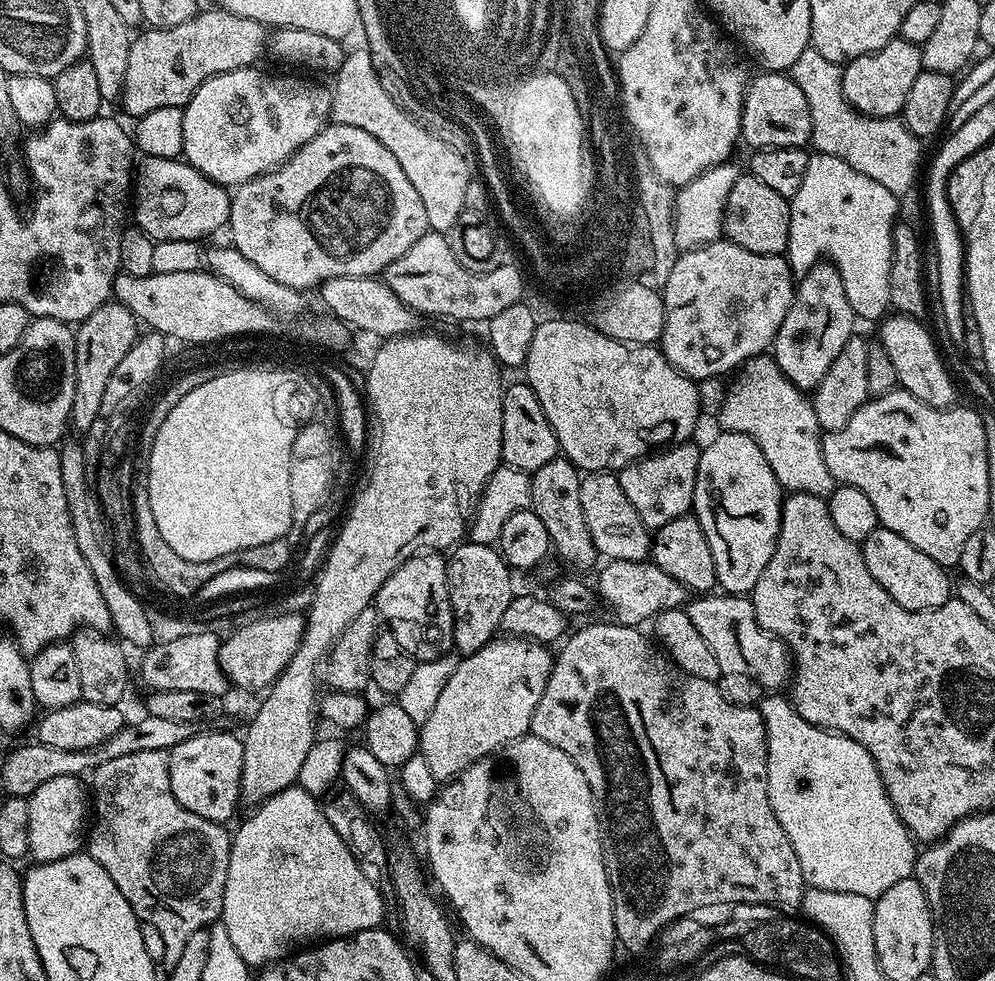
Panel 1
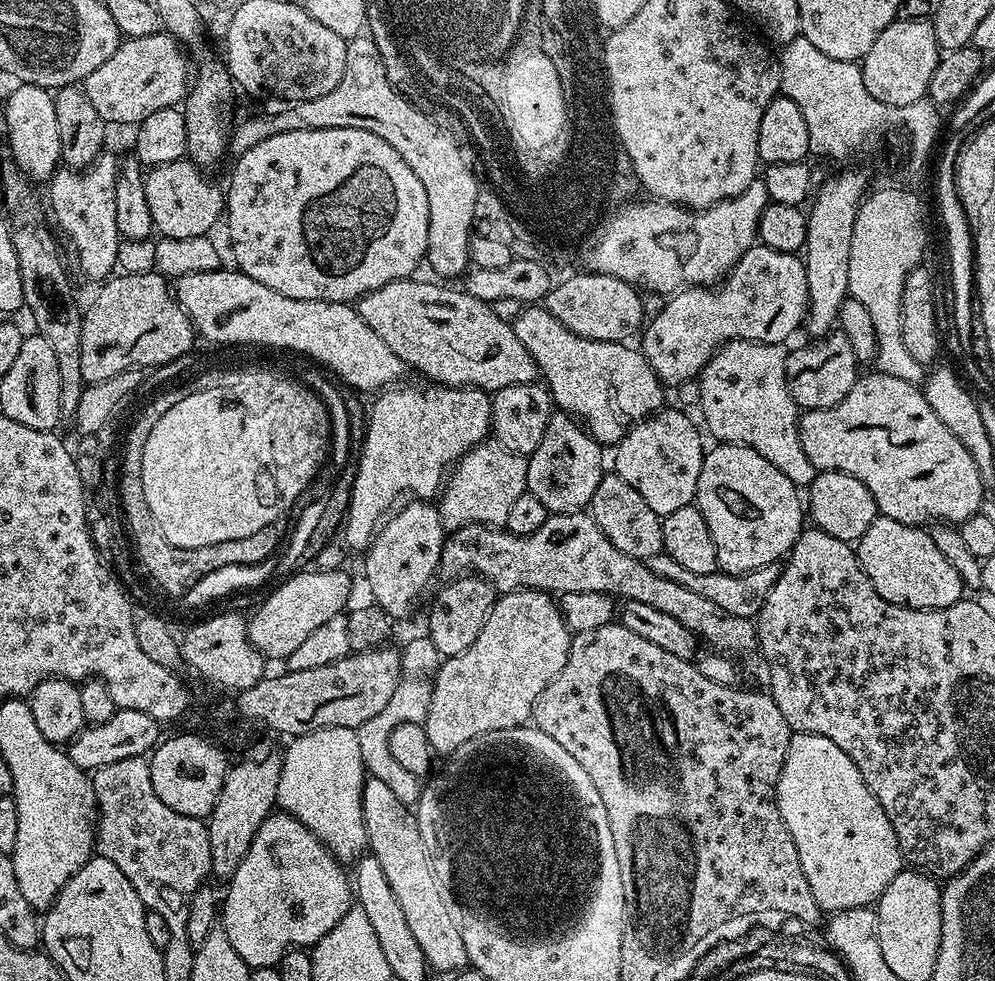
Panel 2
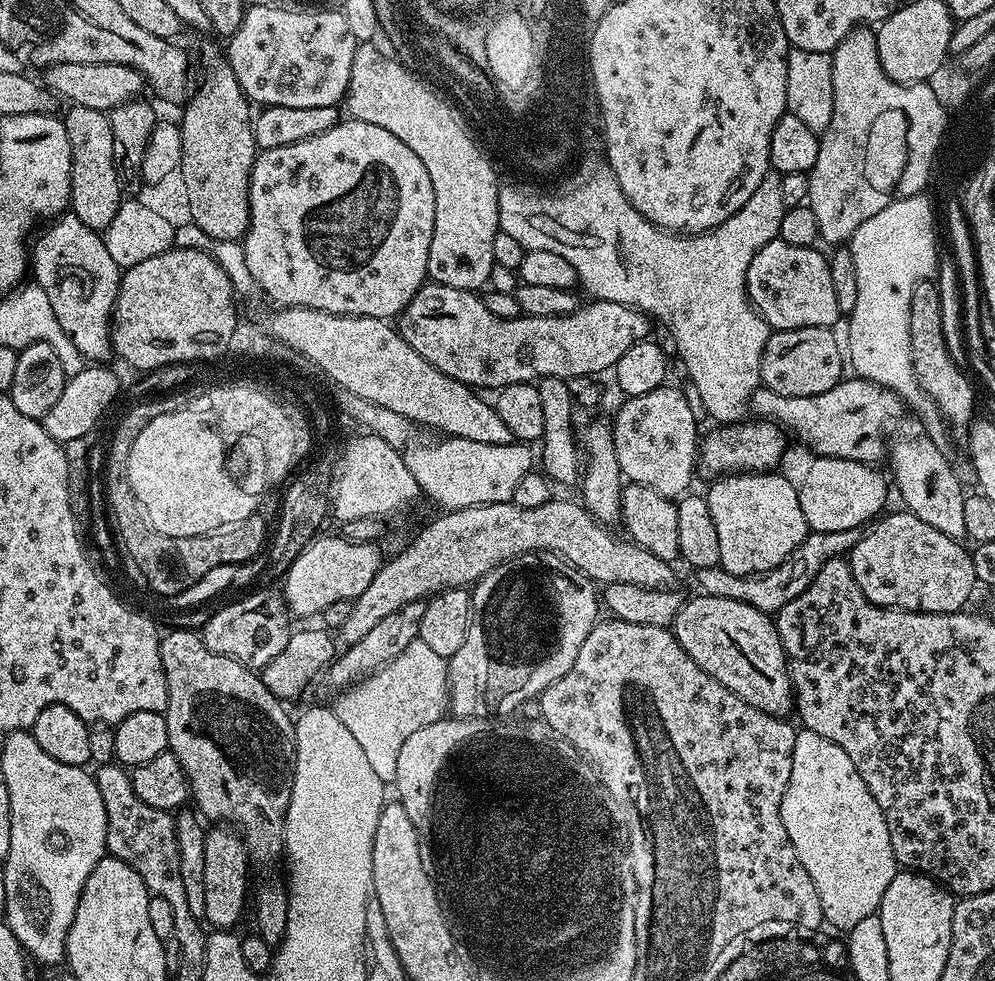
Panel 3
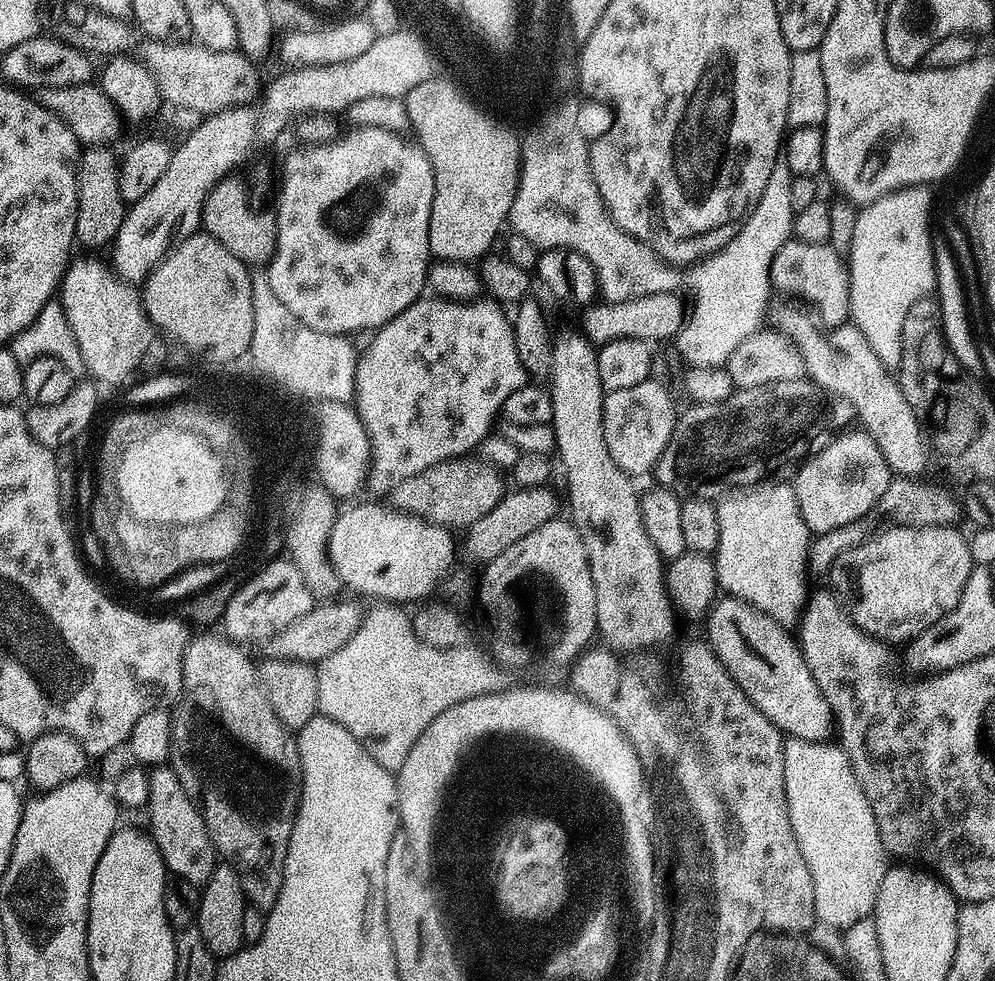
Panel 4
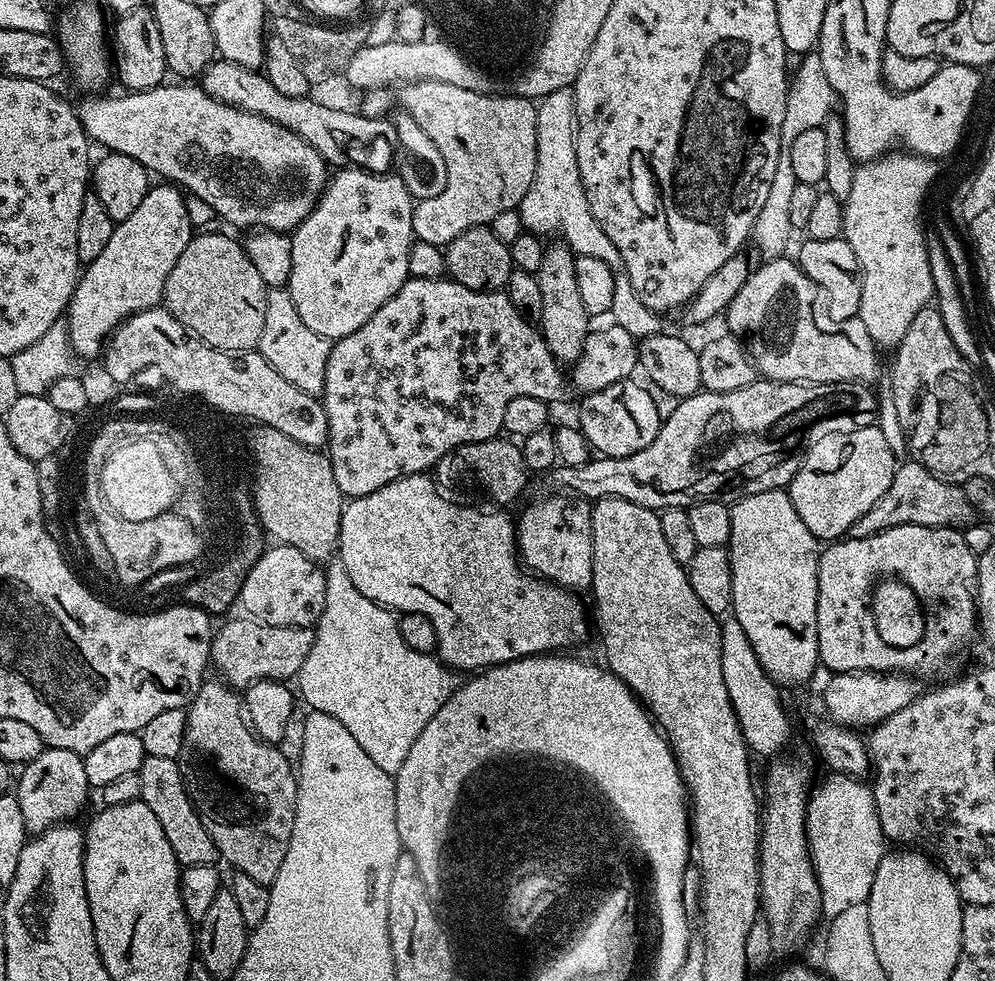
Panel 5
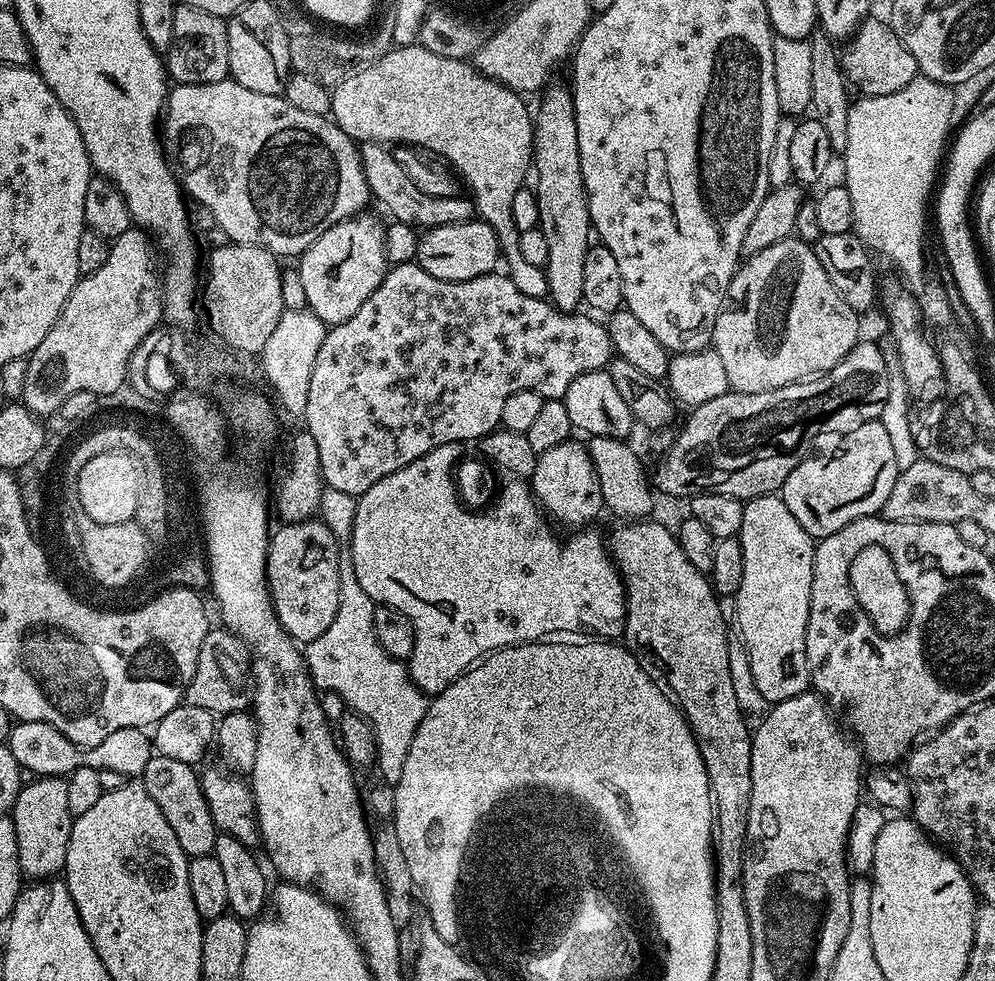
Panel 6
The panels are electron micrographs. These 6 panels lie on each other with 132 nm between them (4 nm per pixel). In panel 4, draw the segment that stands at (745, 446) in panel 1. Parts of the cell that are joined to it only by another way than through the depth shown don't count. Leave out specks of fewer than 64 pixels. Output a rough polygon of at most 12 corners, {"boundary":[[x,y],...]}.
{"boundary":[[796,489],[716,504],[716,583],[792,626],[808,602]]}

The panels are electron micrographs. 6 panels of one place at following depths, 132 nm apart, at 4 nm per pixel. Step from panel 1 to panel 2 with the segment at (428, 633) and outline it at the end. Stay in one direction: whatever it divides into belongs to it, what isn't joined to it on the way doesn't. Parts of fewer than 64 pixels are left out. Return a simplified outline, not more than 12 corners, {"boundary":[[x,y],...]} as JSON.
{"boundary":[[415,498],[363,553],[375,607],[406,615],[437,575],[440,509]]}

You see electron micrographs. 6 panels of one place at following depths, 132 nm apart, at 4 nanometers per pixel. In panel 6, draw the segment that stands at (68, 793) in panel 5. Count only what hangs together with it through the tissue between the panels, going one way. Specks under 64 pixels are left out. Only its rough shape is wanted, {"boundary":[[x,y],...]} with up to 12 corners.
{"boundary":[[32,778],[10,813],[29,881],[63,873],[68,780]]}

